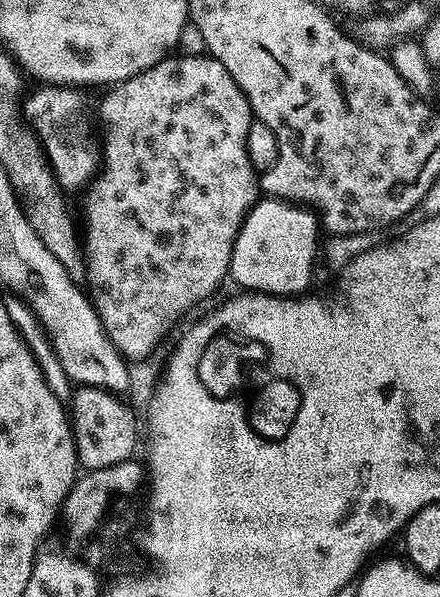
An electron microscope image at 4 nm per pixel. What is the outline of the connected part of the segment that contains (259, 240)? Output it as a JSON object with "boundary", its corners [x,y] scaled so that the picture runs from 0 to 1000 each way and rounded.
{"boundary":[[[591,332],[564,350],[536,394],[527,437],[518,447],[523,469],[548,476],[564,489],[595,489],[605,496],[680,497],[698,491],[709,476],[709,447],[723,436],[723,417],[732,409],[732,377],[707,347],[684,345],[639,332]]]}

